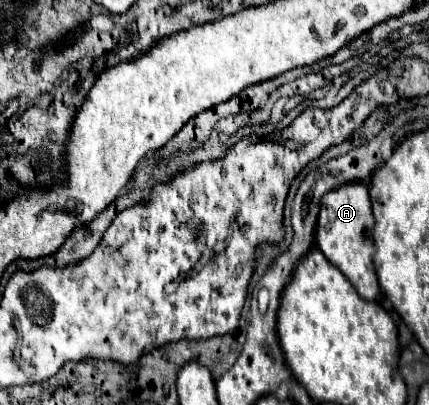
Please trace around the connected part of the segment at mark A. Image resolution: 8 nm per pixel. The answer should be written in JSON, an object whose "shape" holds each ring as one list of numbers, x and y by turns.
{"shape":[[350,182,330,190,320,202,316,242,330,264,334,264,356,288,358,296,364,300,374,300,380,292,376,270,372,264,374,242,372,242,372,208,368,198,368,188,360,182]]}

